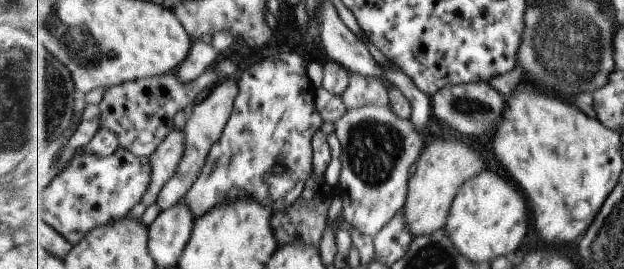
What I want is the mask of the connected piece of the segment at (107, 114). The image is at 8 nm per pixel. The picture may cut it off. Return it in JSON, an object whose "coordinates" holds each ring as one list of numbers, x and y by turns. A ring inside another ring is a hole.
{"coordinates":[[210,67,201,77,193,79,191,83,183,83,179,75,173,72,163,73,162,76,153,76,141,80,133,80,113,85,107,88,99,103,100,128,107,127,111,131,117,131,120,147,130,150,137,157,150,158,165,137,173,128,173,115,179,109,185,109,187,105,195,103,199,95,211,93,211,87,219,81,216,67]]}

